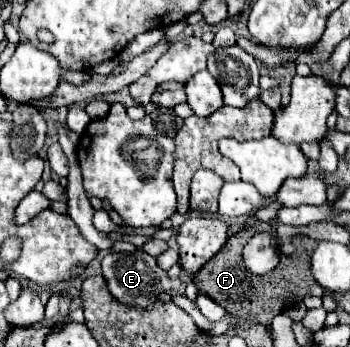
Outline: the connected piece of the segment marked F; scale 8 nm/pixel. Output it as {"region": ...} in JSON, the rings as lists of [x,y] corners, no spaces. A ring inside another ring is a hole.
{"region":[[[254,222],[250,228],[244,228],[242,232],[230,236],[226,240],[226,246],[222,246],[222,250],[198,270],[198,274],[194,276],[194,284],[198,286],[200,292],[206,292],[214,302],[218,302],[226,312],[234,316],[244,316],[244,318],[256,318],[256,322],[270,326],[272,318],[284,312],[284,308],[288,308],[292,302],[302,300],[306,294],[324,296],[324,288],[318,286],[318,282],[314,282],[314,276],[310,272],[310,254],[314,246],[318,246],[318,242],[302,234],[292,238],[294,254],[282,256],[280,264],[272,272],[262,274],[262,276],[248,272],[242,260],[242,248],[246,246],[246,240],[250,236],[254,236],[256,232],[264,232],[264,230],[272,232],[272,224]]]}

